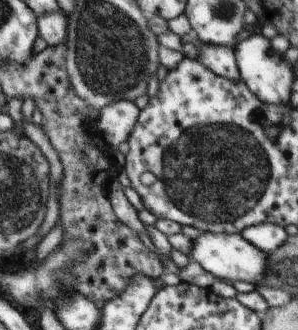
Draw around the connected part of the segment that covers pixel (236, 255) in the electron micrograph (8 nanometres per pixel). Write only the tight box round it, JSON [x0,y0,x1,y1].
[190,232,268,287]

